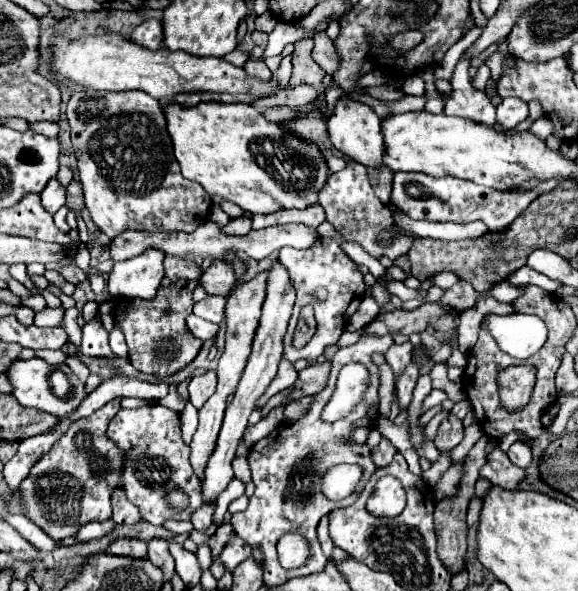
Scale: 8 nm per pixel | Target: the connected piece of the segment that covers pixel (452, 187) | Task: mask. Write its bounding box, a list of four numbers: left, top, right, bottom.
[393,172,541,232]

